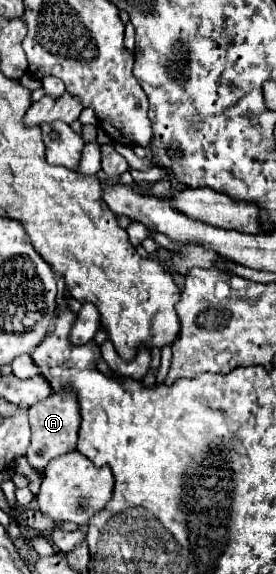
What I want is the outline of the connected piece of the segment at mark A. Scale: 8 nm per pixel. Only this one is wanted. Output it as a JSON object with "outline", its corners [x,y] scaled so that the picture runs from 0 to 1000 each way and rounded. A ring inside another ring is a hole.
{"outline":[[[228,678],[214,685],[192,685],[185,692],[170,692],[163,699],[127,702],[105,713],[105,737],[120,747],[120,761],[112,761],[112,775],[98,782],[98,803],[134,814],[141,821],[163,817],[163,810],[192,800],[214,796],[243,786],[264,786],[279,775],[279,751],[286,751],[286,709],[279,709],[279,695],[272,685],[257,678]]]}

